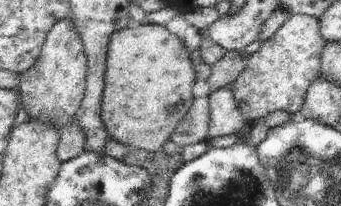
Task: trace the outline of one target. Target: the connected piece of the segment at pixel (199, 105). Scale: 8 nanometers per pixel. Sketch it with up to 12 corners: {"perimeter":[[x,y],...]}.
{"perimeter":[[194,98],[169,140],[181,148],[208,139],[209,99]]}

